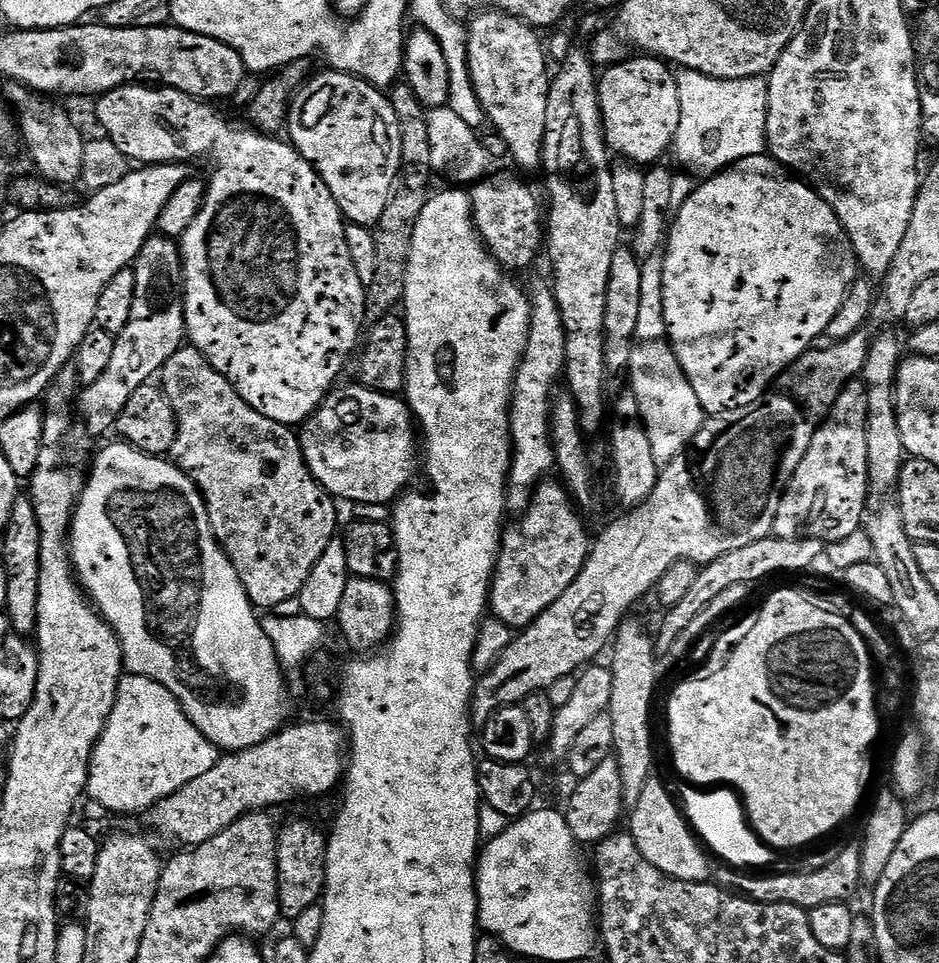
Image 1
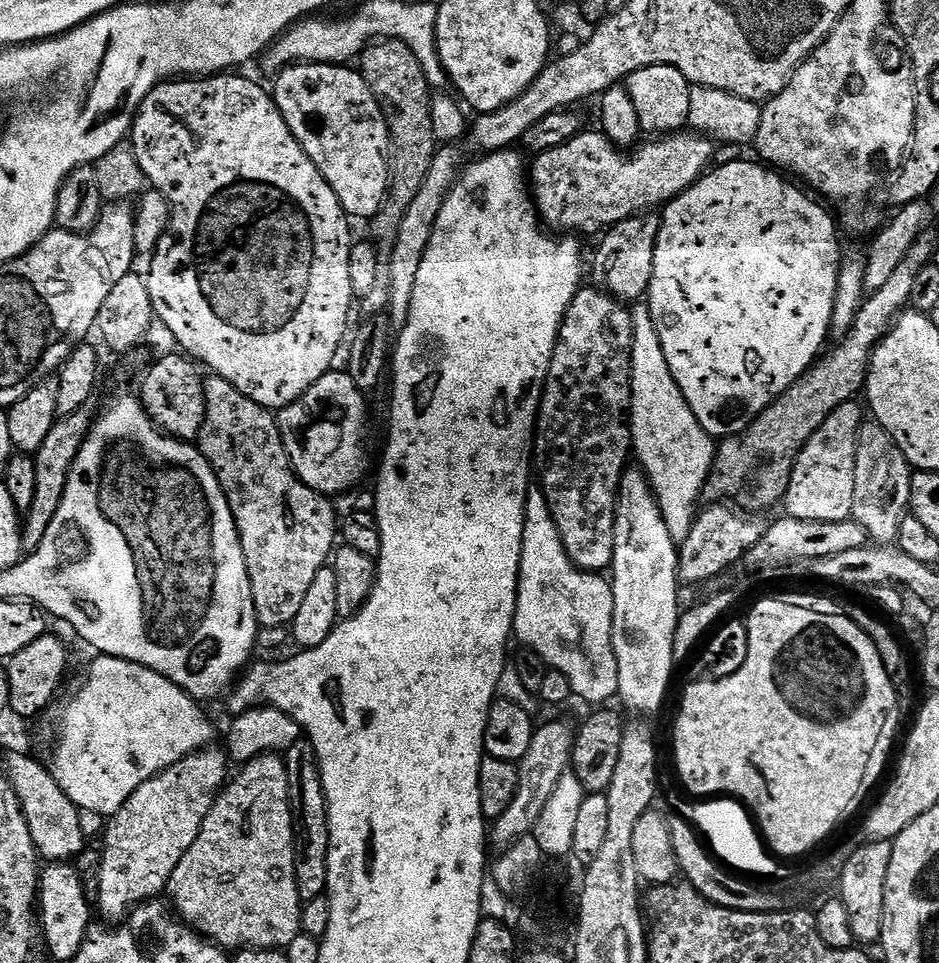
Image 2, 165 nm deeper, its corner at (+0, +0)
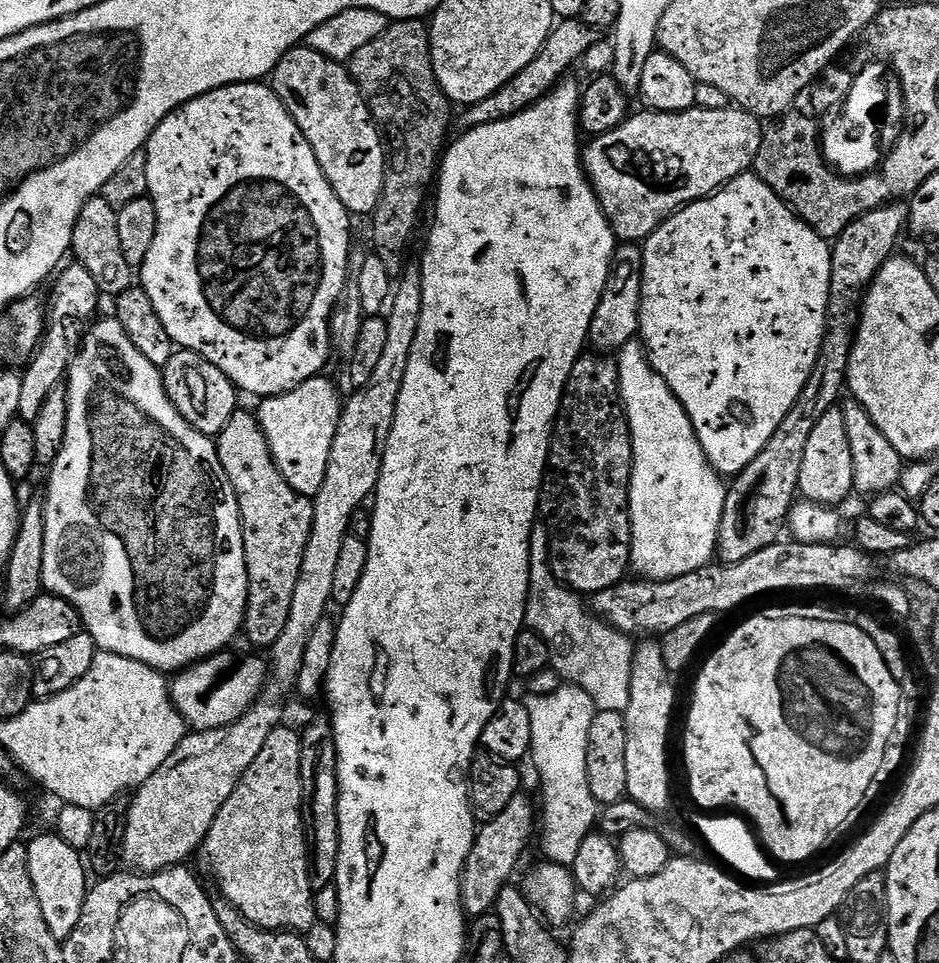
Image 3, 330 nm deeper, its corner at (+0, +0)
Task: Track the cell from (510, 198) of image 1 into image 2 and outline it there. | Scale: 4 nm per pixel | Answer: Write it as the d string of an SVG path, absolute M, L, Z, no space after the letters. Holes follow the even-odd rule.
M584 130L570 142L554 150L539 153L533 159L536 161L533 164L531 161L530 164L530 191L534 197L536 214L540 217L543 227L556 234L585 232L586 235L592 236L595 232L603 233L626 218L659 209L675 196L680 196L709 171L713 163L711 162L713 141L703 134L681 130L653 140L656 140L653 144L641 143L631 149L630 154L625 154L610 143L603 132Z

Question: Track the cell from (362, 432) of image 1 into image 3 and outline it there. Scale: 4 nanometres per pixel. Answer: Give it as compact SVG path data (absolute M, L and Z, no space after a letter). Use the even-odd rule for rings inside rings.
M323 375L299 384L294 390L280 396L270 396L259 401L258 419L266 434L270 454L289 486L298 494L314 498L322 490L334 434L342 411L342 396Z

